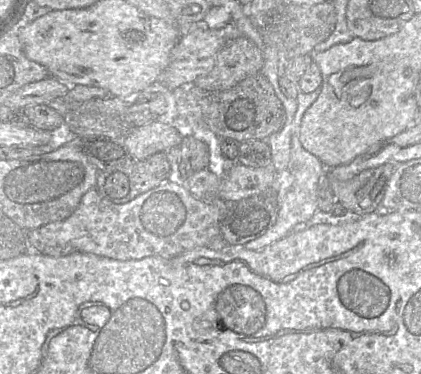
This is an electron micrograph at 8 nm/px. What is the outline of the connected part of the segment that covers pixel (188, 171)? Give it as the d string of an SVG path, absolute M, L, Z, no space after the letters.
M193 136L183 137L180 143L181 161L179 164L180 182L185 185L186 180L195 172L207 169L210 163L208 145Z

